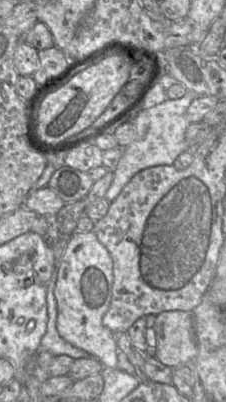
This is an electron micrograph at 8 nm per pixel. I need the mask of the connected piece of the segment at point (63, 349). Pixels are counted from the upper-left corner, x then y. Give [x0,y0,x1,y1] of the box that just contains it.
[40,262,91,359]

